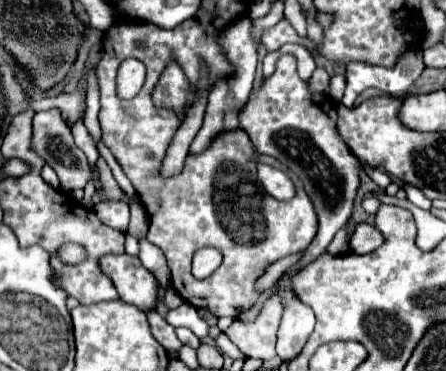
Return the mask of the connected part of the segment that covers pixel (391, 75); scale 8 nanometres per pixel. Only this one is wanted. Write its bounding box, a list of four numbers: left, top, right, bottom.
[341,49,425,107]

